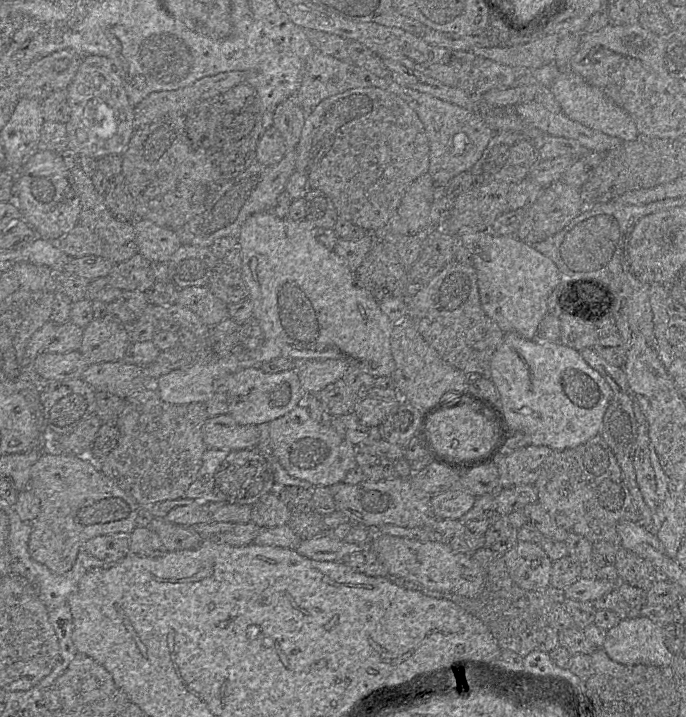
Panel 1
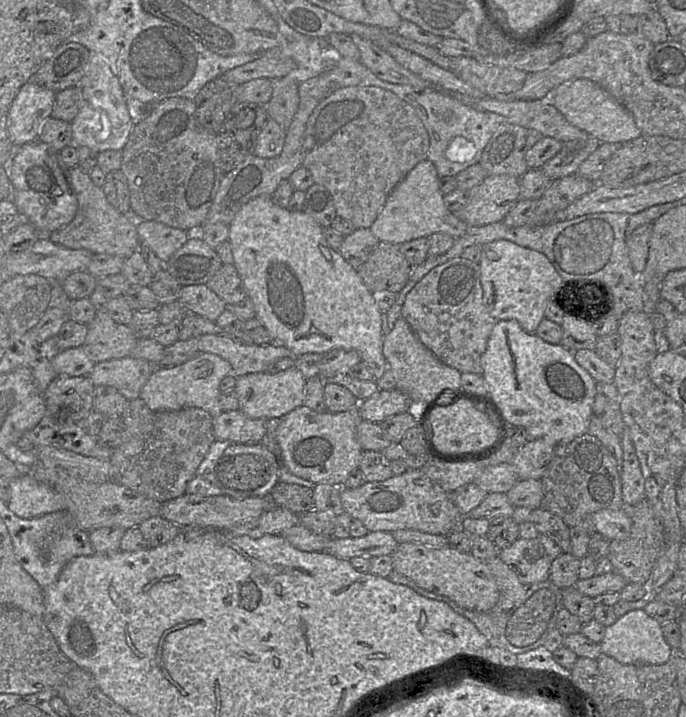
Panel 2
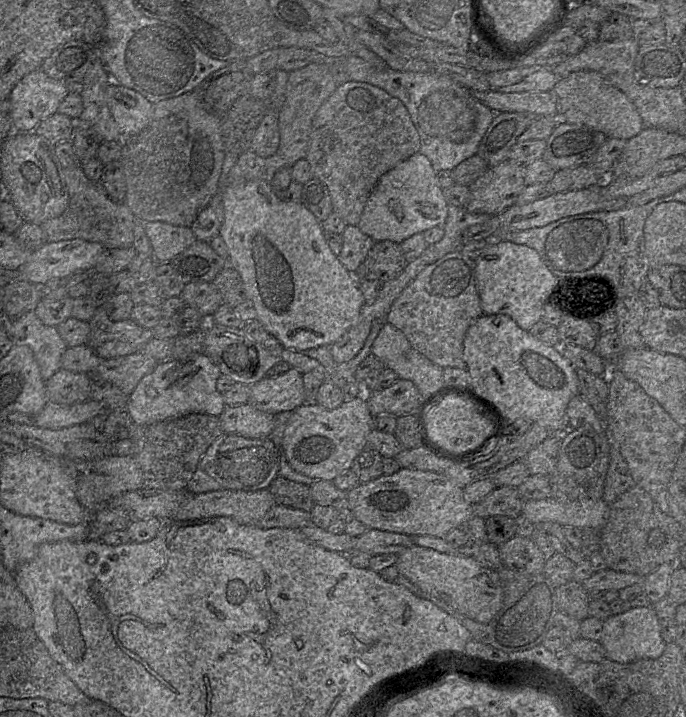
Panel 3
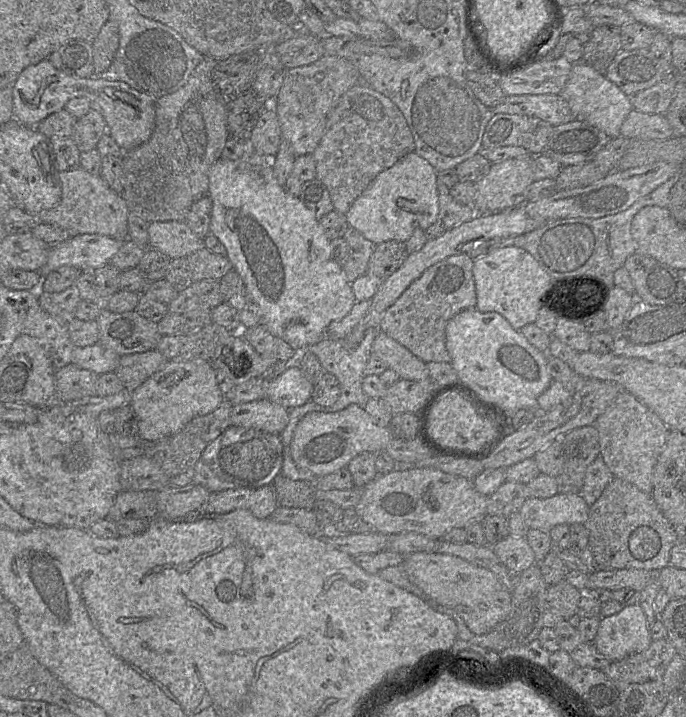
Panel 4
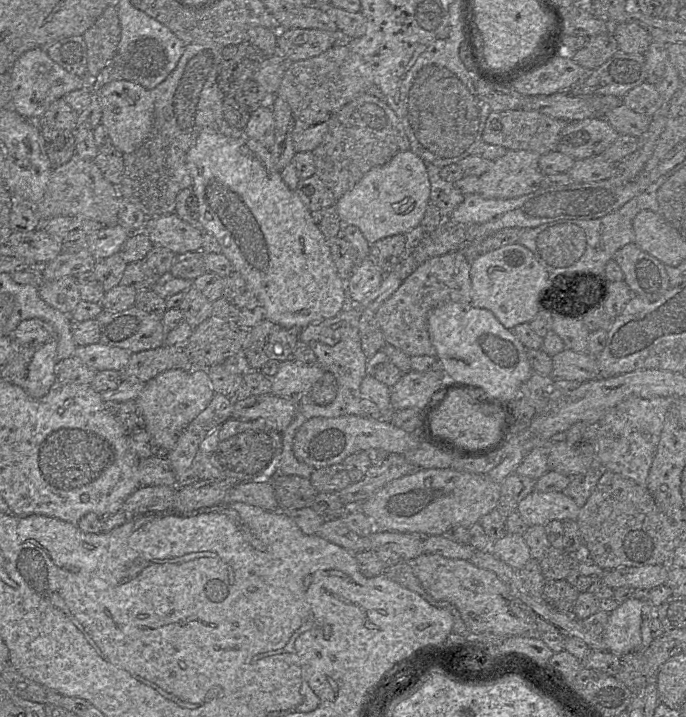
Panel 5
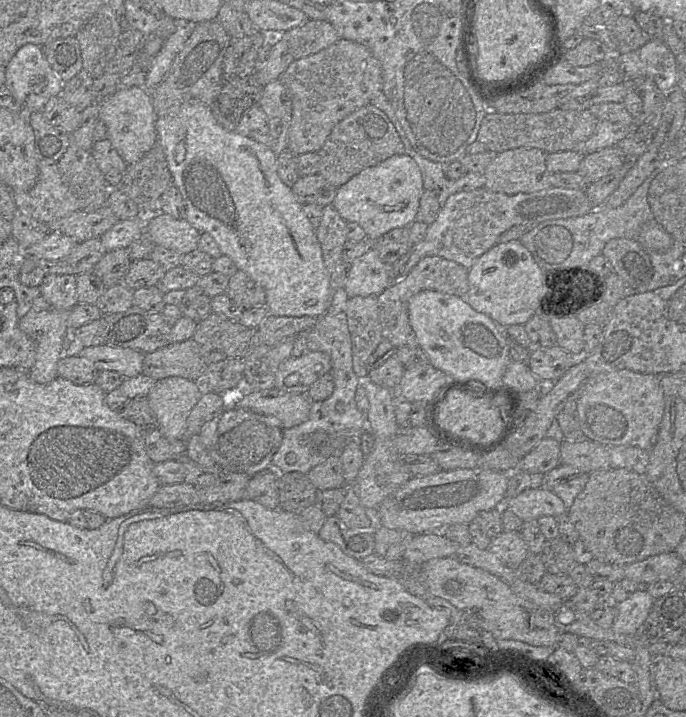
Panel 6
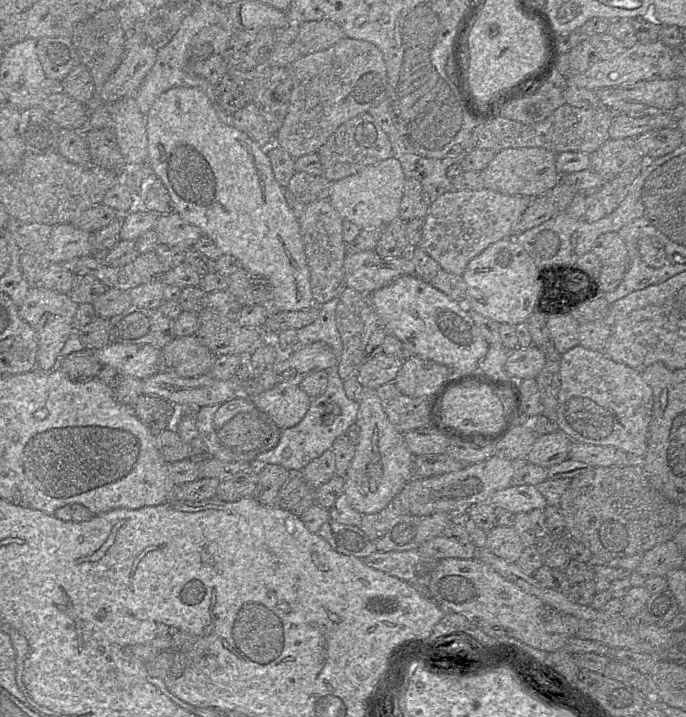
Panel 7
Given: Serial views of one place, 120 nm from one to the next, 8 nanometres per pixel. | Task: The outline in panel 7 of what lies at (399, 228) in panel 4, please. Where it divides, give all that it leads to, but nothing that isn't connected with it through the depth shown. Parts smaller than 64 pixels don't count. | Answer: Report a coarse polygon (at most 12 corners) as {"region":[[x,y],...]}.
{"region":[[391,157],[331,182],[329,201],[360,230],[399,217],[405,180]]}

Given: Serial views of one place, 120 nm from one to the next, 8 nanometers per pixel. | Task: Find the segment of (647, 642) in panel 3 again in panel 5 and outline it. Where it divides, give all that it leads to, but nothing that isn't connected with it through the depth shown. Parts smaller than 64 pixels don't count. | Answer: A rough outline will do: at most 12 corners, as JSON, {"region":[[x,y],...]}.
{"region":[[644,600],[609,613],[605,649],[618,657],[642,648]]}

